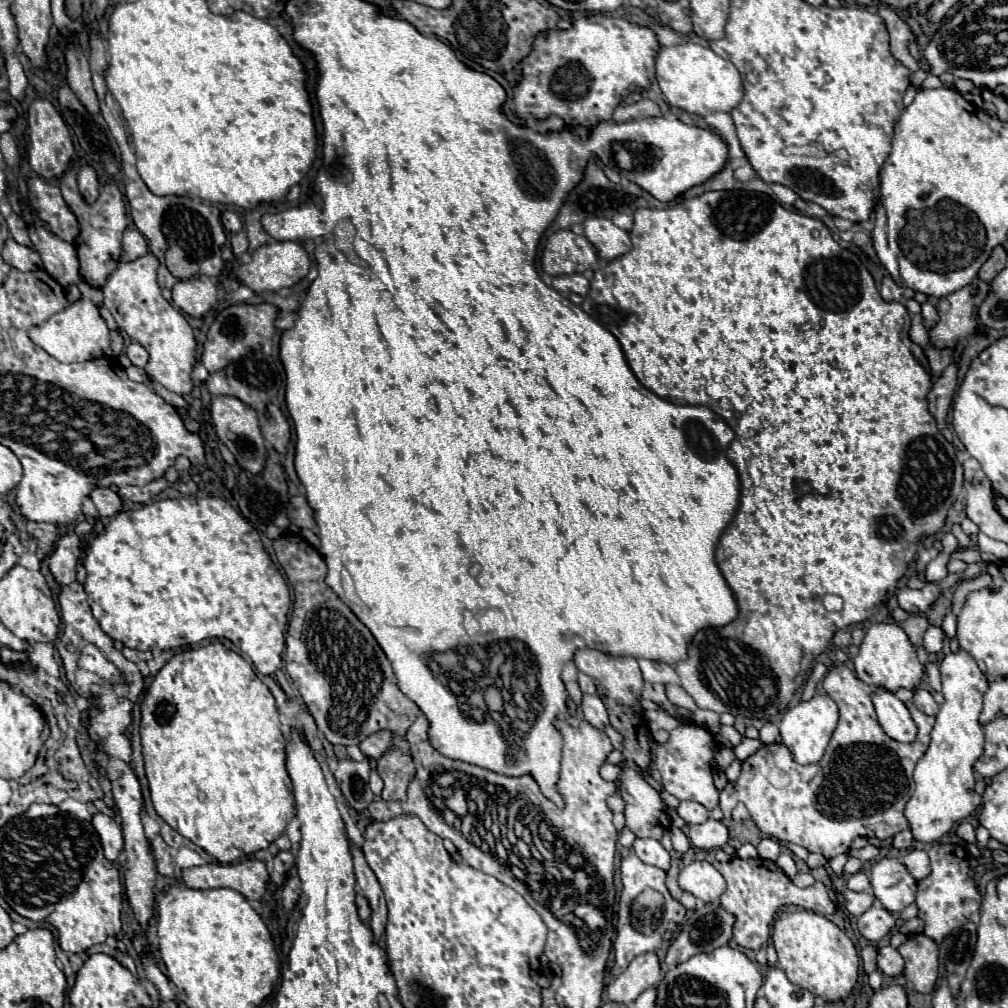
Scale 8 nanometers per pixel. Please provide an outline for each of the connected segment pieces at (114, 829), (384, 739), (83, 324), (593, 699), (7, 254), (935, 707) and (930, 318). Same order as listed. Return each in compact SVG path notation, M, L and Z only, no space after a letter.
M103 812L93 814L93 828L97 830L103 850L105 850L105 858L107 860L117 860L119 852L123 850L123 834L121 828L115 824L115 820Z
M381 730L381 732L375 732L375 734L367 736L367 738L359 744L359 748L361 748L361 752L365 754L365 758L377 762L379 758L383 758L383 756L387 754L387 750L391 748L391 744L393 744L393 732Z
M79 284L79 290L83 292L81 300L67 306L63 312L57 312L41 326L33 326L29 338L41 346L47 354L57 358L59 362L85 362L95 360L101 356L111 356L109 348L109 328L103 322L97 304L103 300L101 288L93 288L89 284Z
M585 694L583 696L583 714L585 714L585 720L591 722L595 728L605 728L609 724L609 714L607 714L607 708L603 704L603 700L595 694Z
M9 238L9 240L5 242L3 260L5 260L7 264L11 264L11 267L23 272L33 272L35 266L37 266L37 262L41 264L37 252L33 252L33 250L21 246L21 244L17 244L13 238Z
M915 690L915 698L913 698L915 706L927 714L927 716L935 716L939 712L939 704L933 700L933 696L927 690Z
M925 302L923 304L923 324L925 324L925 328L927 330L933 328L933 324L937 324L937 320L939 320L939 314L937 314L935 306L929 304L929 302Z

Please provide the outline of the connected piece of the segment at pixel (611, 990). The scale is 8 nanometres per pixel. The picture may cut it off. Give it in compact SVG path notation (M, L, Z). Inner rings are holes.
M655 952L637 956L629 968L607 986L607 996L613 1002L631 1004L645 988L657 986L661 980L661 960Z

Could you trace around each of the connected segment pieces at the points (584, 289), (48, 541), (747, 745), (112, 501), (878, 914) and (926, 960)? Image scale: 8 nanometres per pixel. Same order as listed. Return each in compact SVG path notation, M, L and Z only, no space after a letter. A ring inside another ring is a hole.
M583 274L562 275L553 278L552 286L562 295L567 296L570 293L585 296L589 292L589 280Z
M27 522L27 532L37 538L37 552L35 552L35 554L43 560L43 558L51 552L51 546L53 546L53 542L55 542L55 536L57 536L55 524Z
M743 738L743 742L739 744L739 746L735 746L733 750L735 750L735 756L737 756L737 760L745 760L745 758L749 758L753 752L757 752L759 748L763 746L763 742L761 740L749 740L749 738Z
M95 488L89 496L99 516L115 516L121 510L121 498L111 488Z
M881 904L871 906L871 908L857 920L859 932L861 932L867 940L871 940L871 942L877 942L877 940L885 938L895 924L897 924L897 918L895 918L889 910L885 910Z
M915 934L899 946L899 952L905 960L903 976L915 986L917 992L933 992L939 976L939 946L925 934Z

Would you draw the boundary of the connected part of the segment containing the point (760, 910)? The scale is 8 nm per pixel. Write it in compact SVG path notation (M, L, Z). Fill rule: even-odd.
M731 858L725 864L715 862L715 866L727 880L727 890L721 896L721 906L737 916L737 924L733 926L733 940L743 948L759 950L767 942L767 938L771 934L771 920L777 916L777 910L781 906L797 906L797 908L813 910L823 916L829 916L837 910L837 906L831 900L829 890L825 888L823 882L815 882L813 886L807 886L807 888L797 888L783 874L783 870L777 868L775 862L771 862L771 860Z

